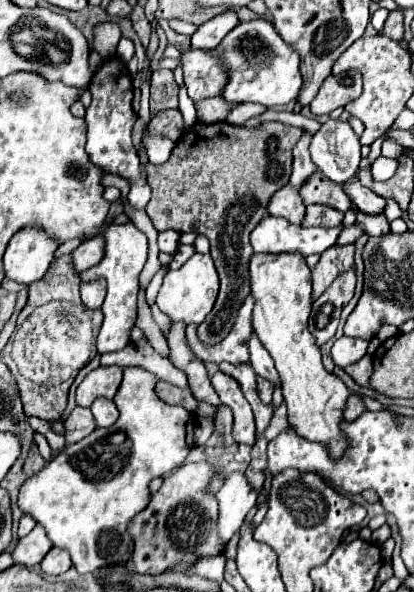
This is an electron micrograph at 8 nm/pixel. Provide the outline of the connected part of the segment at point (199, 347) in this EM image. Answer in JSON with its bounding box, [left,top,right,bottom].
[186,295,254,365]

